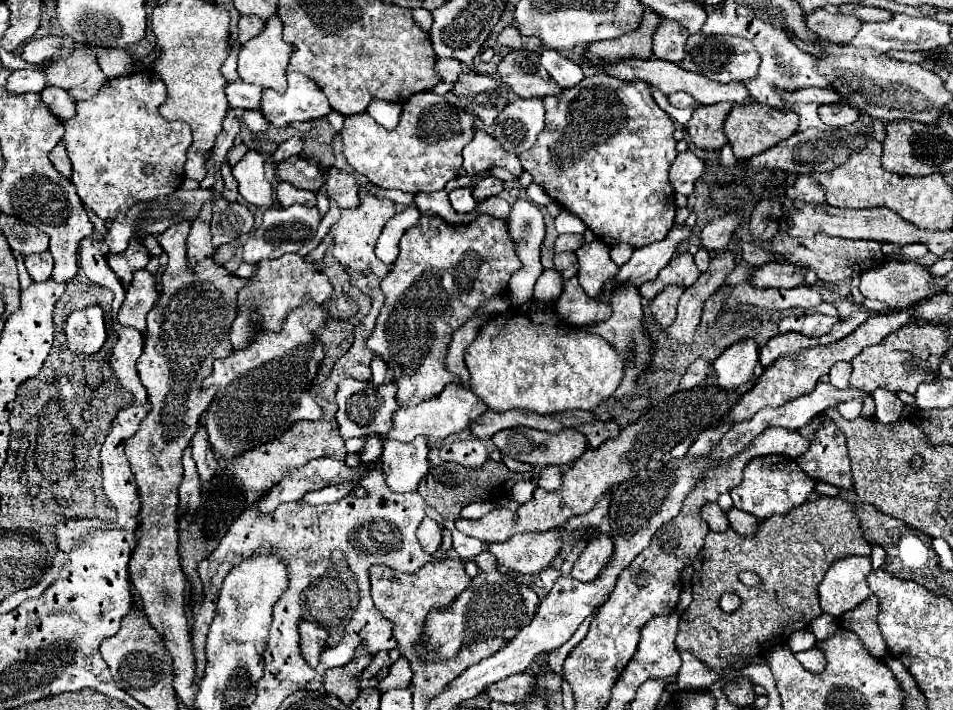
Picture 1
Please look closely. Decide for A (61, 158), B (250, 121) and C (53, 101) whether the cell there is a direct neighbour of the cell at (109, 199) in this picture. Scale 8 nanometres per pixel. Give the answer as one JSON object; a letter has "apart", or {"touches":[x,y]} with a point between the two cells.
{"A":{"touches":[68,157]},"B":"apart","C":{"touches":[74,114]}}

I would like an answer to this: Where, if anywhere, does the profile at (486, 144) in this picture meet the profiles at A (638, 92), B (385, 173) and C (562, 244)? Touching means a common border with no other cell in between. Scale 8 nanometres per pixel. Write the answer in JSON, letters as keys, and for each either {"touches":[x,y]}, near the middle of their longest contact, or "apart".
{"A":{"touches":[520,164]},"B":{"touches":[464,147]},"C":"apart"}

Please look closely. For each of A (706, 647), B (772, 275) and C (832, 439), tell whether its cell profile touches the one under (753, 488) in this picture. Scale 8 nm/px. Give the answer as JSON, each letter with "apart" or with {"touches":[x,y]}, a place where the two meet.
{"A":{"touches":[787,511]},"B":"apart","C":{"touches":[803,471]}}

